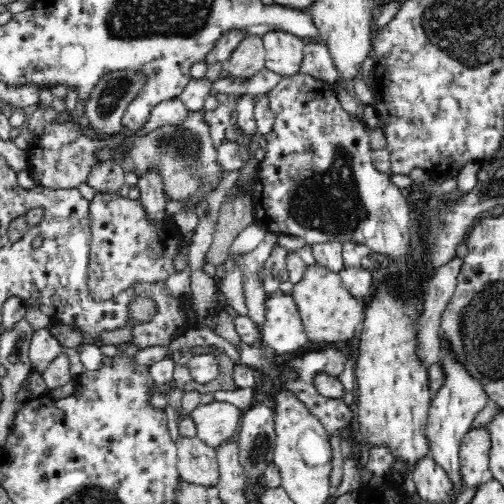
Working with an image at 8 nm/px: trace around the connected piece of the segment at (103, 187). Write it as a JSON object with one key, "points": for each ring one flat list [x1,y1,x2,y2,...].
{"points":[[119,159,96,163,88,175,87,184,96,193,118,193,124,186,126,173]]}

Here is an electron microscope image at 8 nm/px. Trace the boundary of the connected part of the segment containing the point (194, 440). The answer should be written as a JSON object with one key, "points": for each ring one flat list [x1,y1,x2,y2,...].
{"points":[[179,436,177,446,177,470,181,480,191,484,216,487,219,482,219,463,216,451,206,446,198,437]]}

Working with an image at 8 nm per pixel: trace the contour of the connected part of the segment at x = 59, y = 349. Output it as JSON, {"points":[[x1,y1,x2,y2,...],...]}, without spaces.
{"points":[[47,328,34,331,34,337,29,345,32,370,39,374,44,373,48,366,65,352,64,347]]}

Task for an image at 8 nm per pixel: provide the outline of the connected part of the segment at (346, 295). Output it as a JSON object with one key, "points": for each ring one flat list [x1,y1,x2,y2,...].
{"points":[[312,264,306,268,304,278,293,286,293,299,298,305,308,341,317,348,317,344,349,344,356,338,356,330,364,320,366,299,356,298,346,290,339,273]]}

